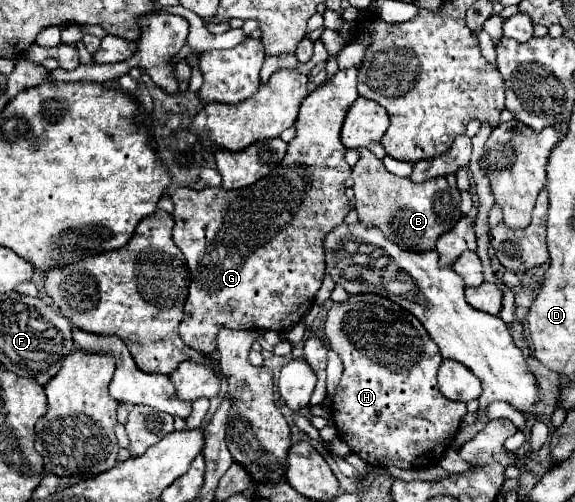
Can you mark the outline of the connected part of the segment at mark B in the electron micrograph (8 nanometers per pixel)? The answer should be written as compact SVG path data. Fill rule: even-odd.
M358 150L360 160L352 168L354 178L354 208L358 220L372 224L384 232L386 238L402 246L404 250L424 252L436 246L436 240L446 230L452 230L462 218L460 214L460 192L450 188L446 178L432 178L422 184L414 184L408 178L390 174L382 160L378 160L370 150Z

